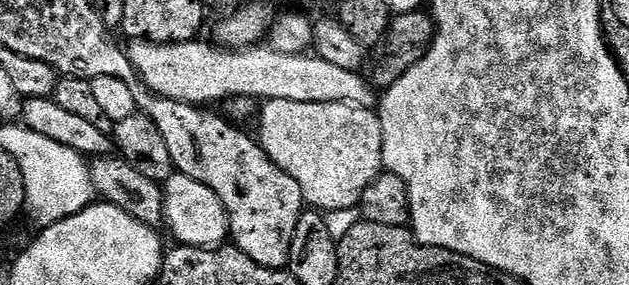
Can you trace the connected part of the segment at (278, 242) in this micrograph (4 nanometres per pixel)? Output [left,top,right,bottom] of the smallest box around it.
[158,101,304,269]

